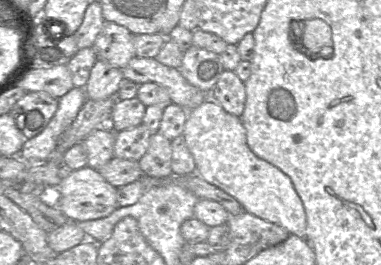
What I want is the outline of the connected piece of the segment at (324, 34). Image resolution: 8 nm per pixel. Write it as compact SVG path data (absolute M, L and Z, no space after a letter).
M318 18L300 21L305 21L302 40L300 41L298 36L294 37L293 28L291 27L291 44L313 60L320 55L332 54L334 43L330 26Z

